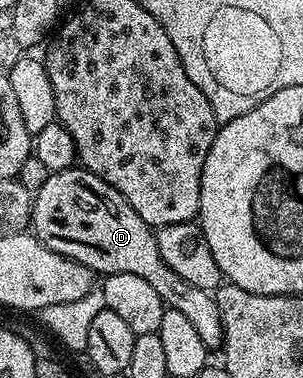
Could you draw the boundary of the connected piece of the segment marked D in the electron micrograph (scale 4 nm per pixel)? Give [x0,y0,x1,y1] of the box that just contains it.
[30,166,224,350]

